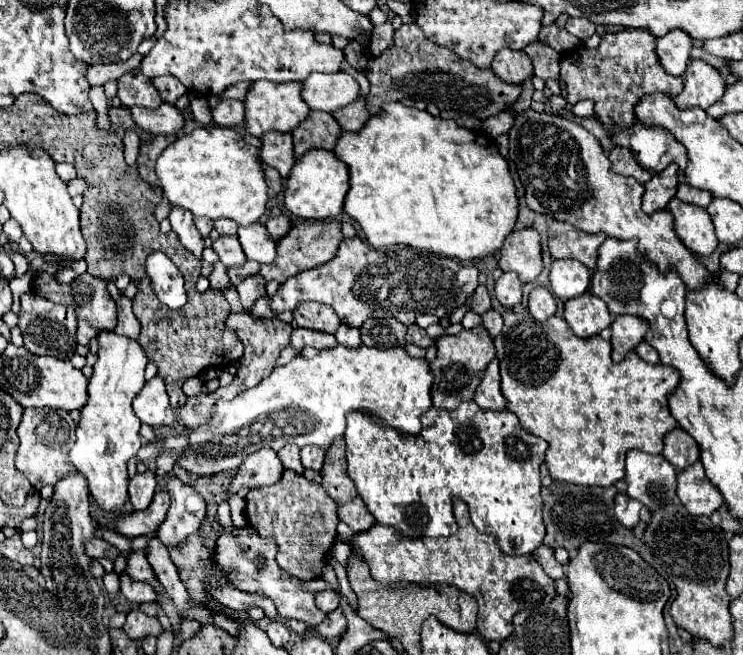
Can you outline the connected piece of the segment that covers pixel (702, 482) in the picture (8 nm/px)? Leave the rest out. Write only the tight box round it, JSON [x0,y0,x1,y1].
[678,461,724,515]

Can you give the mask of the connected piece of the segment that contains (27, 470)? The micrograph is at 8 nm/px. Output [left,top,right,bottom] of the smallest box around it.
[16,409,76,491]

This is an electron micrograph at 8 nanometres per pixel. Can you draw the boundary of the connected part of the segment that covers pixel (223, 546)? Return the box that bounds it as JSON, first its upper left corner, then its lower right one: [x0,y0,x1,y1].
[216,525,326,627]

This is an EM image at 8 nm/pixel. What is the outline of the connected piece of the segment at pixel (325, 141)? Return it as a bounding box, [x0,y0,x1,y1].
[292,111,342,157]

